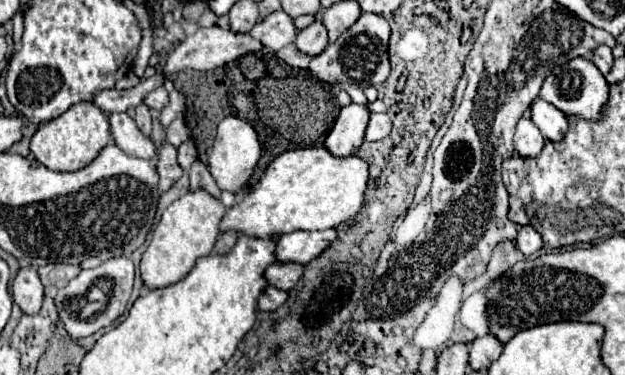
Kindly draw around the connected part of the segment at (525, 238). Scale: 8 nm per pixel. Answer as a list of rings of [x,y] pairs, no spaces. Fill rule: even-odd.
[[[520,227],[518,237],[516,237],[516,245],[526,257],[530,257],[542,249],[542,237],[532,227]]]

